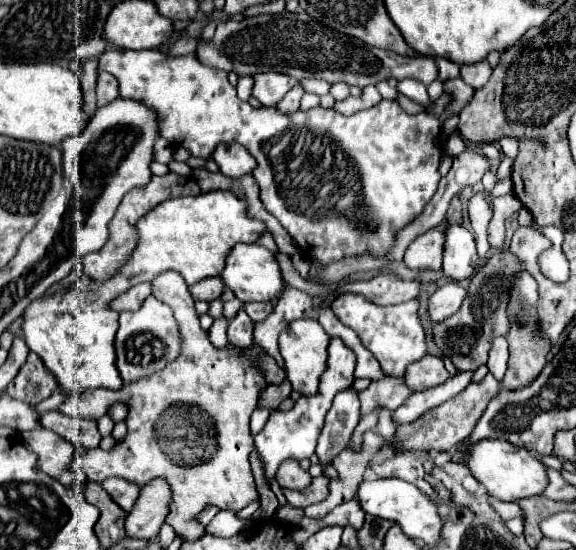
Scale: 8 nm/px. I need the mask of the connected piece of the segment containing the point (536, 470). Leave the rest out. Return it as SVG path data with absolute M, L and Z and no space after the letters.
M482 439L468 449L468 469L472 475L488 489L488 493L500 501L520 501L526 497L542 495L548 485L546 465L540 457L530 453L524 447L516 447L508 441L498 439Z

